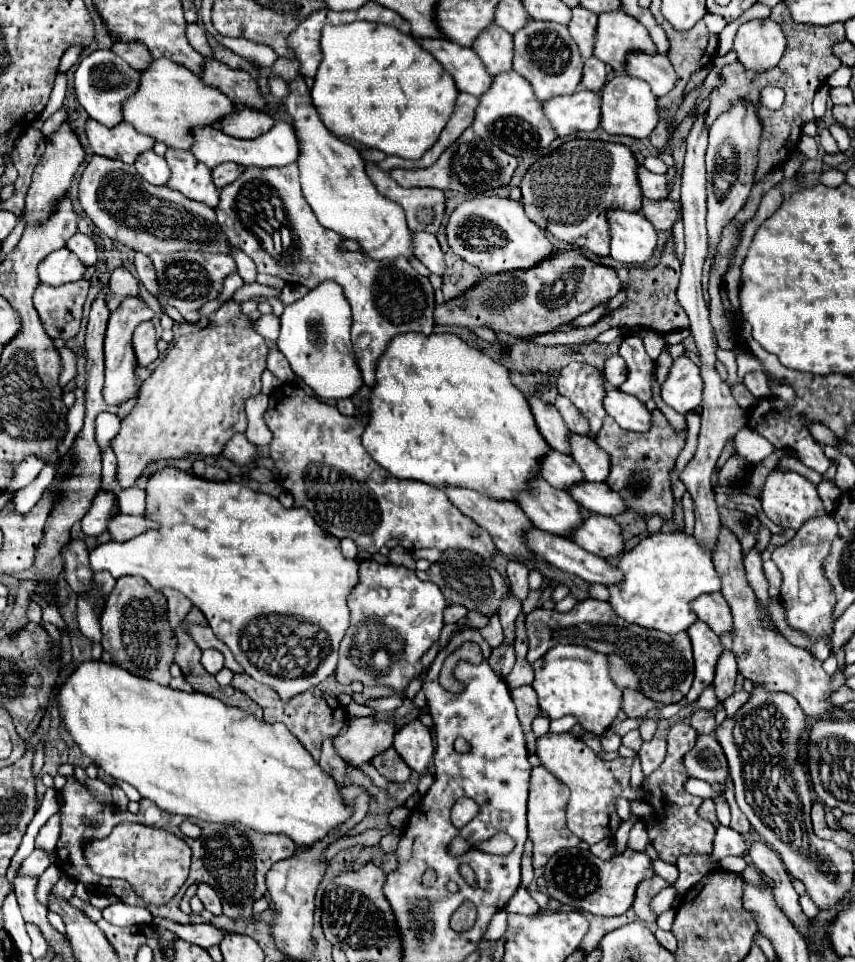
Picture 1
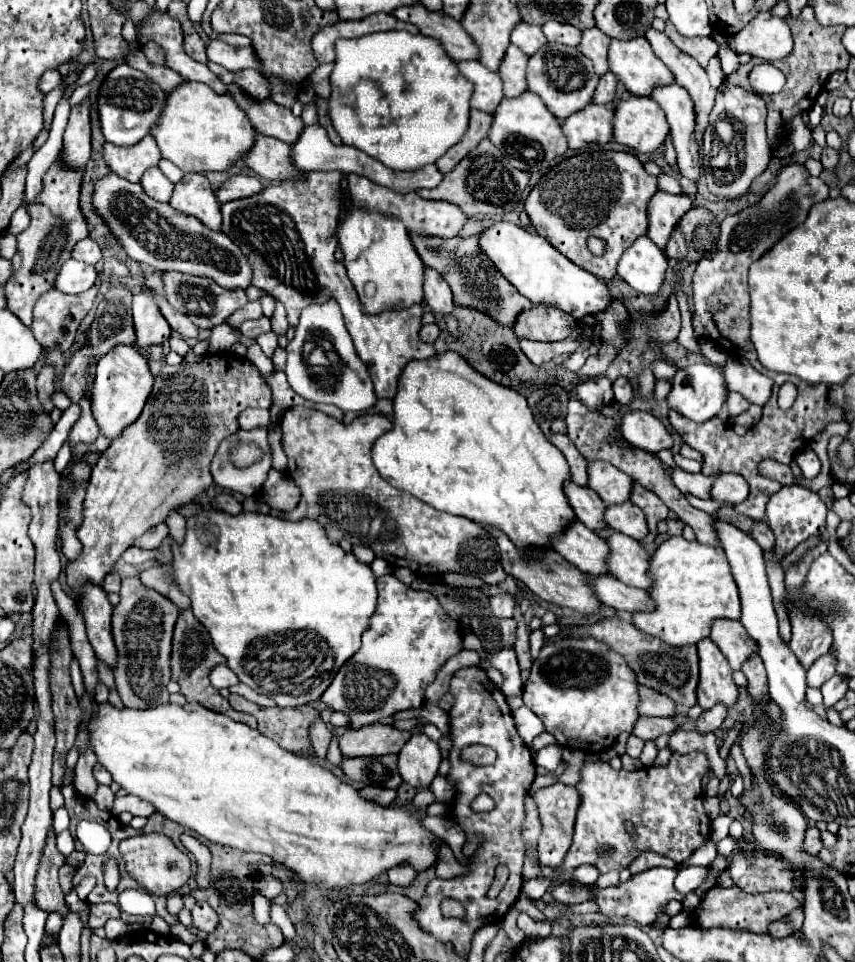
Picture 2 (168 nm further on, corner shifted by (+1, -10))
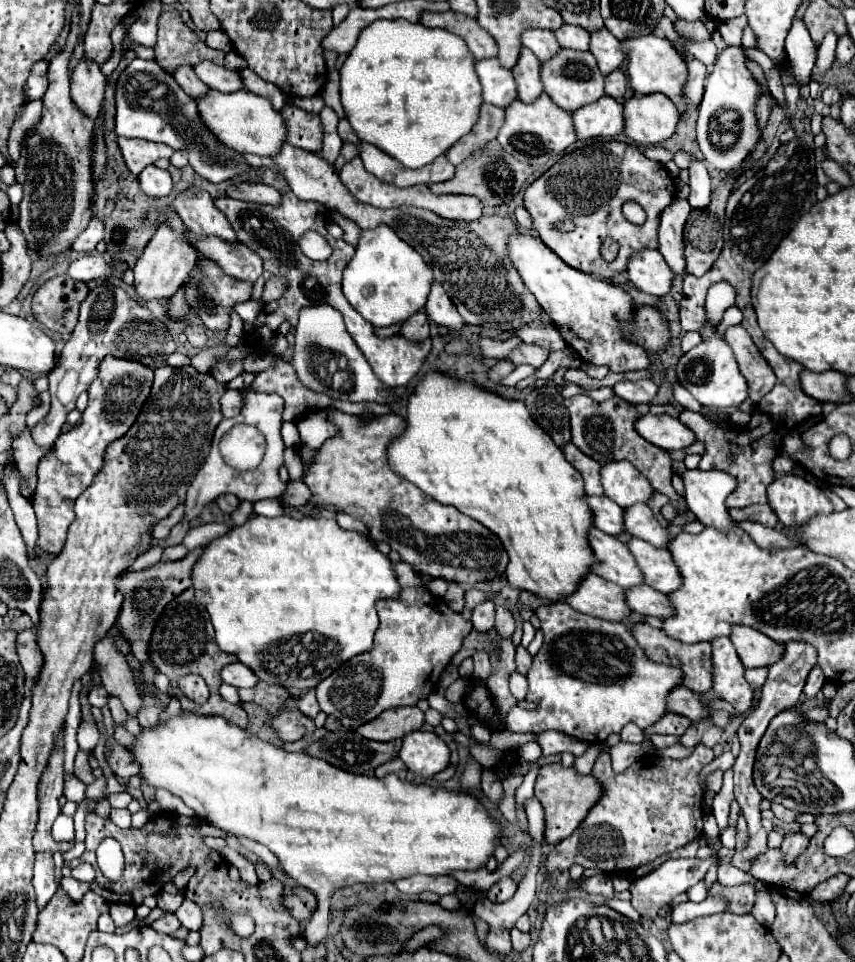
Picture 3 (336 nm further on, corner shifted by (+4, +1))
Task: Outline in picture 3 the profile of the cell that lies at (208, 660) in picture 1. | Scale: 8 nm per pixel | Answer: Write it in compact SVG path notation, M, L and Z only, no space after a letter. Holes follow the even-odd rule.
M230 663L222 669L222 679L228 685L234 687L254 687L260 679L250 671L250 667L242 665L242 663Z

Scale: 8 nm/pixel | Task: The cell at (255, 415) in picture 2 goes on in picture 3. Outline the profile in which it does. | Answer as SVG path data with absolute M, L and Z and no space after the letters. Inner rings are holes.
M232 389L226 391L222 395L222 399L220 399L220 411L222 411L222 415L224 417L234 417L234 415L240 413L240 409L242 409L242 397L240 397L240 393L232 391Z

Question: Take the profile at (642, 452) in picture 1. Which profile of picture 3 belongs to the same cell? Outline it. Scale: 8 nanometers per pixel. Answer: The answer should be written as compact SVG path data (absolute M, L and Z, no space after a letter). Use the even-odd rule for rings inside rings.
M654 493L654 495L652 495L652 499L648 501L648 505L650 505L650 509L654 511L656 519L658 519L658 521L660 521L664 527L668 527L668 525L670 525L670 523L668 523L668 521L662 517L662 513L660 513L660 509L662 509L666 503L668 503L666 495L660 495L660 493Z

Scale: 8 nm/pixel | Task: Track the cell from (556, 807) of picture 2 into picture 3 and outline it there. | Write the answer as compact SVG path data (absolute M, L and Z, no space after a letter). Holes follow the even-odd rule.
M550 763L540 767L536 779L536 797L546 811L546 843L560 843L582 823L590 807L602 797L602 785L592 775L582 775L574 767L564 767L560 763Z

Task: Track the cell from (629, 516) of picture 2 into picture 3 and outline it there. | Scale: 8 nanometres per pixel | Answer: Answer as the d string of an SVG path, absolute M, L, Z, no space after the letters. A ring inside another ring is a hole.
M638 503L638 505L628 507L624 519L626 519L626 529L632 537L640 537L640 539L652 543L654 547L662 547L662 549L668 547L672 535L668 529L664 529L656 521L656 517L648 505Z

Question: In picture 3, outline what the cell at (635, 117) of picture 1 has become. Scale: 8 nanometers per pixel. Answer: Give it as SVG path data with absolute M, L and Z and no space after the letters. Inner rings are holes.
M662 95L632 97L624 103L624 133L640 145L656 145L670 139L678 125L678 109Z

